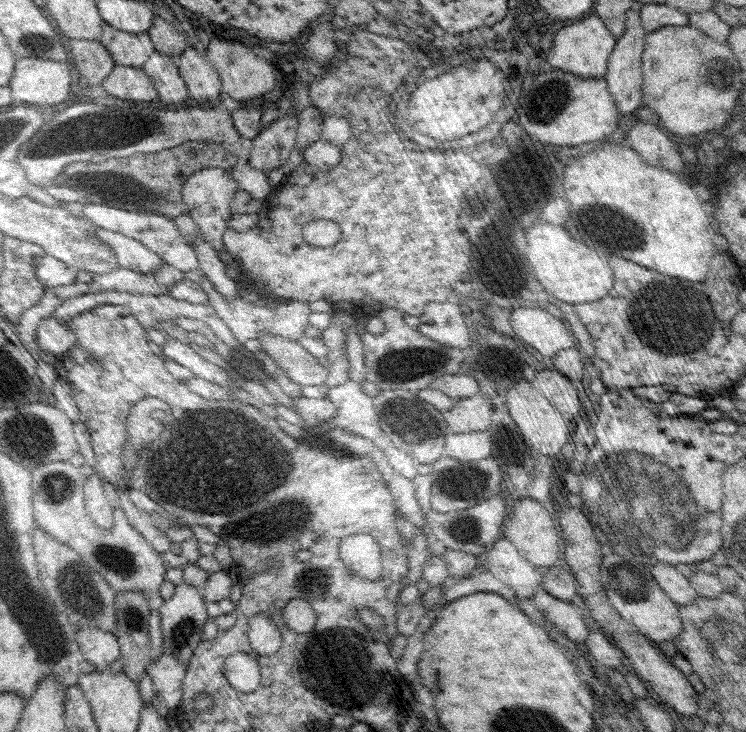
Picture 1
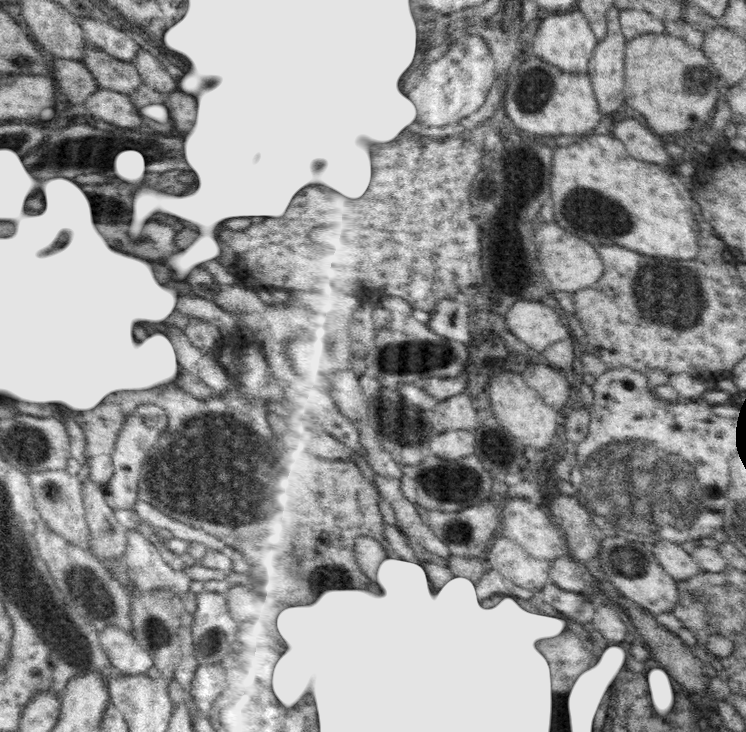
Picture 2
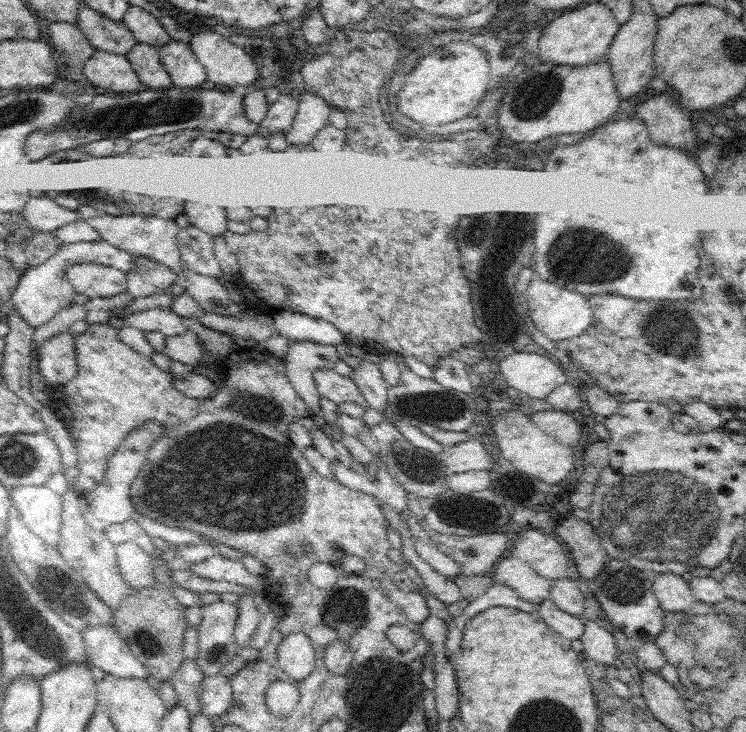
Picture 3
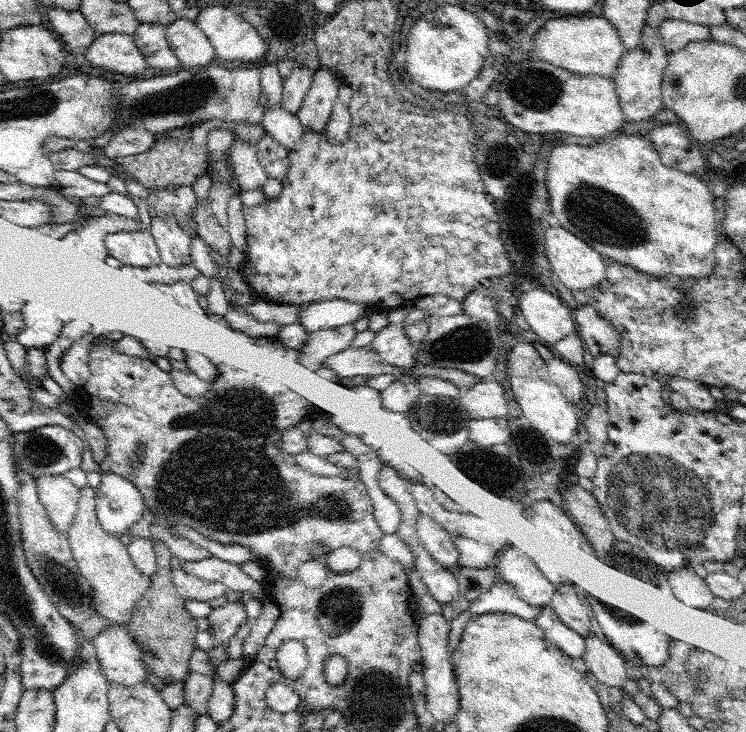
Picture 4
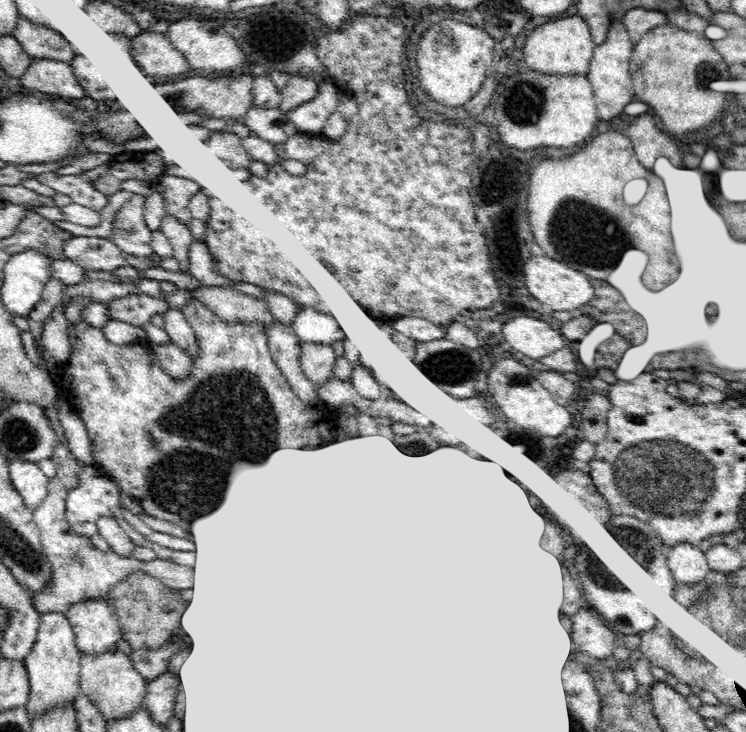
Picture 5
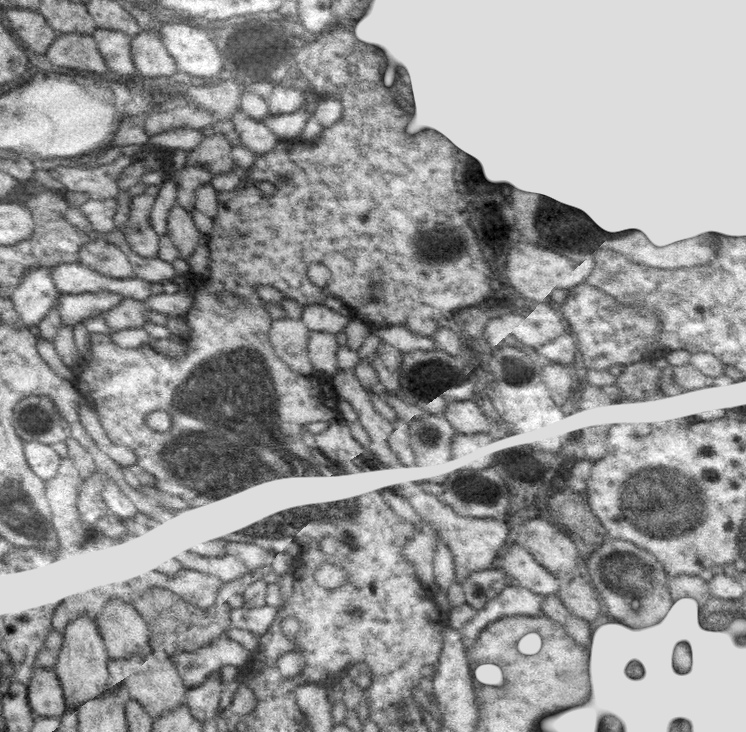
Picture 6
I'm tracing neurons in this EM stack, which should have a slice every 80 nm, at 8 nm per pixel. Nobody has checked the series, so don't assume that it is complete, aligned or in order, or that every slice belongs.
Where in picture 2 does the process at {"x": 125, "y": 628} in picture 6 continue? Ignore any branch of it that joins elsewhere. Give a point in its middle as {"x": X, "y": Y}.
{"x": 124, "y": 652}

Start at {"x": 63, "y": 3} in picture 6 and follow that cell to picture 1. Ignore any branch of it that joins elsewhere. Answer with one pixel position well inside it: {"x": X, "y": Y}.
{"x": 137, "y": 50}

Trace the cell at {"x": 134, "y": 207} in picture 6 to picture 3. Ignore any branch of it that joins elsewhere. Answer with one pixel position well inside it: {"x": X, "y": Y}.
{"x": 146, "y": 278}

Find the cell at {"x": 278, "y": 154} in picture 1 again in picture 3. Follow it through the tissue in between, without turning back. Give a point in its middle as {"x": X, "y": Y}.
{"x": 279, "y": 119}

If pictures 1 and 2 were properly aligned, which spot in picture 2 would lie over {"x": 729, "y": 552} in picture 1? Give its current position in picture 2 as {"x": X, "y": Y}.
{"x": 732, "y": 528}

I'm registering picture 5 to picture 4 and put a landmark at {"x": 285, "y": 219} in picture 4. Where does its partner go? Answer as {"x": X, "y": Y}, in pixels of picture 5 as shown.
{"x": 271, "y": 197}

